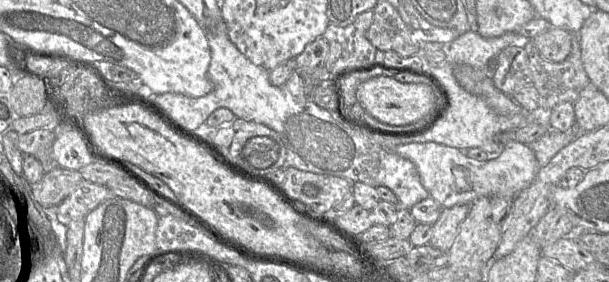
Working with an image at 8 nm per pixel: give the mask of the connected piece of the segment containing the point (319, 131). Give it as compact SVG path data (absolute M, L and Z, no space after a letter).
M223 18L216 28L204 30L211 50L208 78L213 89L207 95L196 98L178 93L149 93L149 100L163 113L184 128L195 131L213 111L226 107L237 118L262 123L280 135L286 148L285 168L343 177L352 183L363 182L375 188L387 187L397 196L398 209L410 210L430 196L412 161L385 150L372 141L372 134L340 121L334 112L319 107L313 100L297 101L285 85L272 85L269 71L253 64L230 41Z

